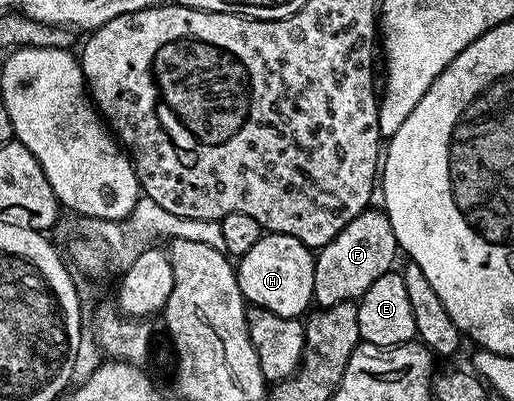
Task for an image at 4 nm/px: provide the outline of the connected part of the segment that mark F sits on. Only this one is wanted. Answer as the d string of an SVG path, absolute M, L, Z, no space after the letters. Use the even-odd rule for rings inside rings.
M380 208L364 209L339 235L324 247L316 250L315 287L313 299L318 306L328 307L344 301L356 302L379 279L379 275L394 268L393 260L399 257L399 246L389 217Z

